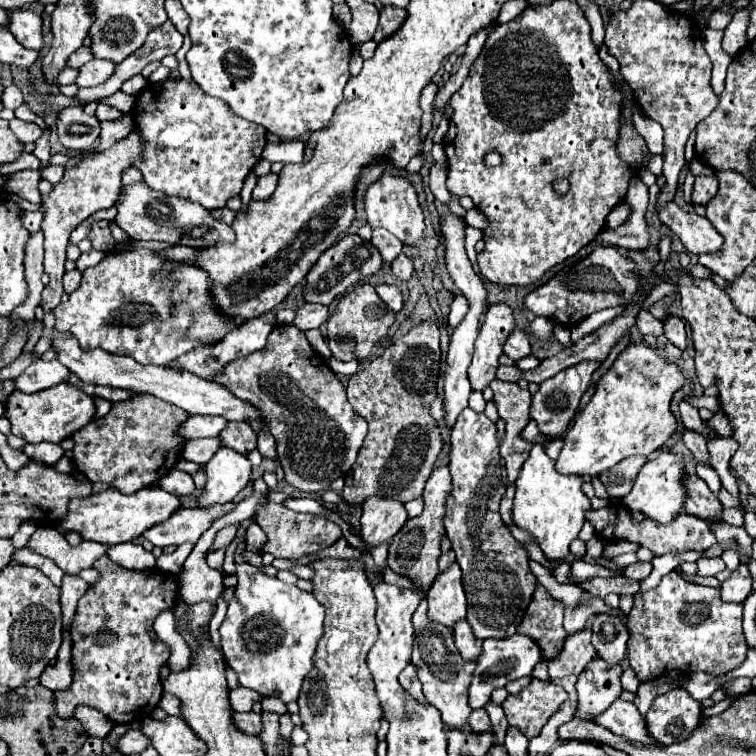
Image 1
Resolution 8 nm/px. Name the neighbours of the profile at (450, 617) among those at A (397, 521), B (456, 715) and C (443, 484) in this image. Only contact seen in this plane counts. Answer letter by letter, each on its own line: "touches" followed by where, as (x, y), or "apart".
A: apart
B: touches (431, 619)
C: touches (431, 583)

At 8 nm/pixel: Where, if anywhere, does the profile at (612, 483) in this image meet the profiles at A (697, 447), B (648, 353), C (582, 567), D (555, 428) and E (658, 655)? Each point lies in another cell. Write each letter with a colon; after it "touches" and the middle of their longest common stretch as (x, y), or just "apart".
A: apart
B: touches (620, 461)
C: apart
D: apart
E: apart

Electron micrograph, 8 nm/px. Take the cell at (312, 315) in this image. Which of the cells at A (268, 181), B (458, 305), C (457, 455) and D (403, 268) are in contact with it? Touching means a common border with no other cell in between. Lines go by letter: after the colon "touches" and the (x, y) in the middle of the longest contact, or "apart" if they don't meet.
A: apart
B: apart
C: apart
D: apart

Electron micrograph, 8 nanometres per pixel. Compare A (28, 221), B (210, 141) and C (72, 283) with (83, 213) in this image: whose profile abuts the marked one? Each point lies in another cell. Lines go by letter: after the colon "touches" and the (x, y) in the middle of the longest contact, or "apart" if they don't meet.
A: touches (41, 221)
B: touches (142, 145)
C: touches (62, 282)

